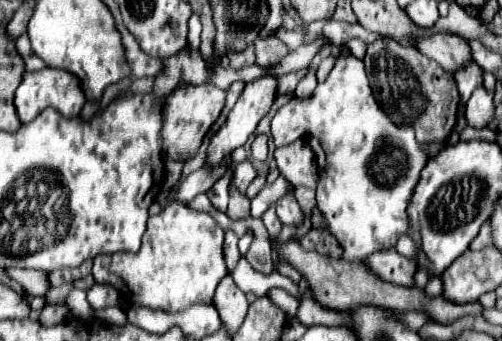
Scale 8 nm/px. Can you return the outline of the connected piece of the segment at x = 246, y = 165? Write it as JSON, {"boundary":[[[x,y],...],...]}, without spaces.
{"boundary":[[[243,161],[243,163],[239,163],[237,169],[235,169],[233,185],[237,187],[237,191],[246,195],[247,187],[255,177],[257,177],[257,171],[254,166],[251,165],[251,161]]]}

